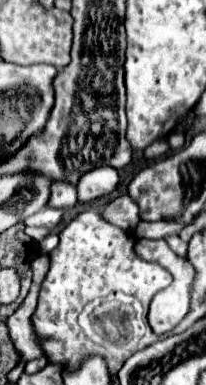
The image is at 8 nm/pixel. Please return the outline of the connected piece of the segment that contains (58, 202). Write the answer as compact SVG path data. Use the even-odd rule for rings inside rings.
M54 181L50 187L48 207L54 209L72 209L76 205L76 187L66 181Z

